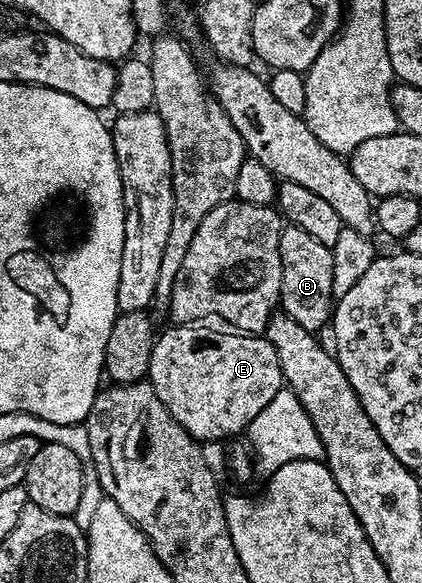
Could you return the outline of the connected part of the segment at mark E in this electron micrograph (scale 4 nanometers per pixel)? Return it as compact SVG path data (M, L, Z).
M172 324L164 335L161 333L155 339L146 378L170 416L174 416L184 431L201 444L227 440L231 434L243 435L254 416L258 416L258 412L262 412L262 408L266 408L266 404L270 404L270 400L286 386L278 352L267 337L225 332L199 324Z

